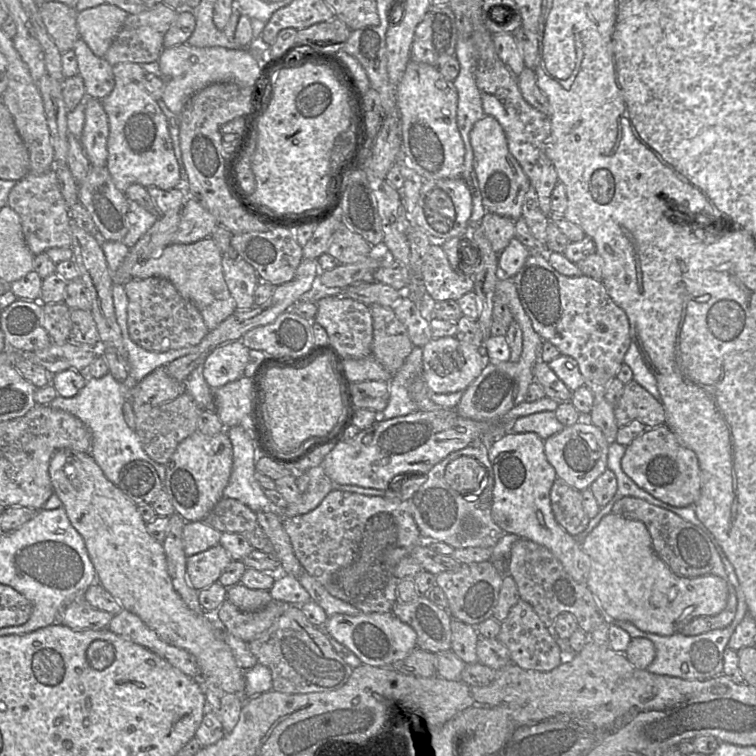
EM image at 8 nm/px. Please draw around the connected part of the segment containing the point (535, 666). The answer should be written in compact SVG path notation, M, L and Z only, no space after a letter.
M521 599L501 622L501 630L497 639L508 648L511 662L522 669L546 672L562 664L561 649L557 643L558 638L544 625L533 607Z

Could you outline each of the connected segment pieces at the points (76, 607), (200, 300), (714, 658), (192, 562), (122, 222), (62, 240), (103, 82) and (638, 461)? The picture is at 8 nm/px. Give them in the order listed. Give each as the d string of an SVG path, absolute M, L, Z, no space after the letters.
M78 598L62 610L57 622L74 630L102 630L112 617L108 612L93 608L84 599Z
M211 237L191 244L171 243L157 256L133 268L132 279L149 277L163 277L169 280L183 298L197 307L209 331L215 329L236 310L235 301L223 275L222 253Z
M737 589L736 596L739 606L732 623L723 629L711 630L696 636L684 636L680 632L671 636L660 636L657 634L639 630L630 622L620 620L609 620L610 624L615 624L625 630L631 638L649 639L655 646L656 656L652 663L647 667L647 671L658 675L667 675L680 678L682 680L704 681L719 676L723 672L723 653L727 647L729 639L737 625L748 614L748 606L742 589Z
M220 544L189 556L186 559L188 582L192 588L201 591L218 582L231 561L232 558Z
M91 166L86 178L79 183L78 202L80 202L90 214L103 240L110 242L123 241L130 228L127 219L129 200L125 194L119 191L115 186L106 166Z
M55 169L41 175L28 173L10 191L7 206L20 217L26 245L33 255L50 248L71 248L71 217L63 198Z
M82 39L75 43L73 51L87 98L103 100L115 86L113 67L104 58L95 56Z
M665 423L647 428L626 446L621 468L639 488L671 506L694 506L700 497L701 469L698 458Z

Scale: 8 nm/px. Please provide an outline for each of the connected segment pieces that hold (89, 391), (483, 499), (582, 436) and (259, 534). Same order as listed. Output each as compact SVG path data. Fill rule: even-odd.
M109 372L101 378L86 375L85 386L71 398L57 396L49 406L66 411L80 419L92 434L90 455L99 465L105 477L118 486L122 469L130 462L143 460L151 464L158 473L162 482L166 478L165 465L152 460L143 450L140 439L134 430L131 430L123 416L123 404L130 400L130 384L118 382Z
M482 438L475 440L466 448L452 452L437 463L426 474L426 482L412 497L413 518L424 541L444 542L454 549L469 547L493 548L506 534L493 520L491 507L493 502L494 471L488 457L488 447ZM461 456L470 456L482 463L488 473L488 484L481 495L467 494L463 497L445 481L445 469L452 461Z
M580 422L565 427L559 433L544 440L546 458L554 467L557 478L580 492L590 488L592 483L608 468L608 448L609 444L598 427Z
M222 497L203 521L221 533L239 533L254 549L274 556L273 545L258 524L256 513L236 499Z

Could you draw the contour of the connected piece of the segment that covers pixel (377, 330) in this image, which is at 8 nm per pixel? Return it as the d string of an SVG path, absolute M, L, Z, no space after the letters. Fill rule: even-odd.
M372 304L369 307L373 319L372 355L391 375L394 375L410 355L414 345L393 308L379 304Z

